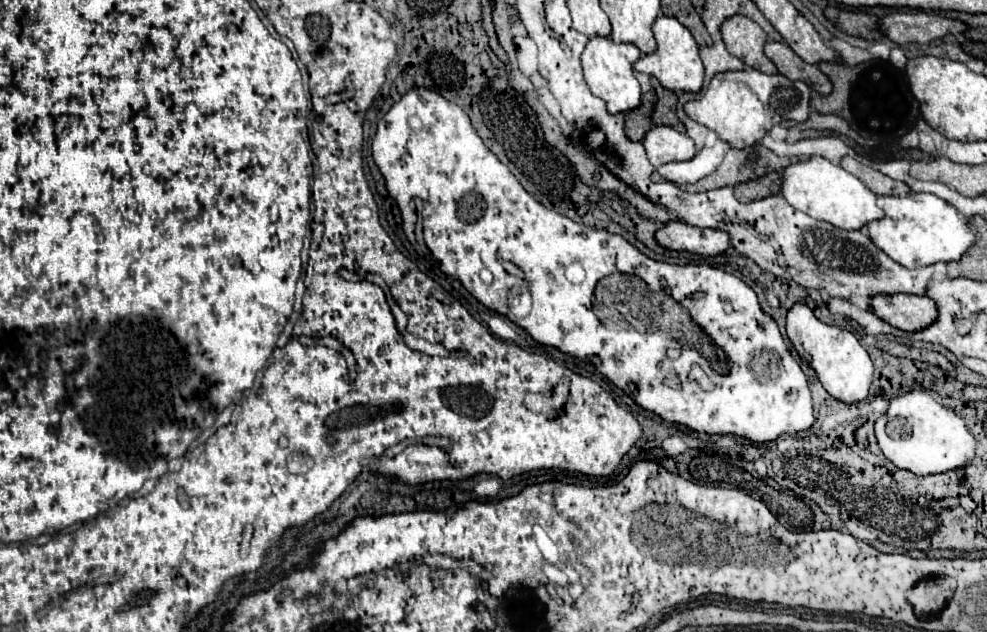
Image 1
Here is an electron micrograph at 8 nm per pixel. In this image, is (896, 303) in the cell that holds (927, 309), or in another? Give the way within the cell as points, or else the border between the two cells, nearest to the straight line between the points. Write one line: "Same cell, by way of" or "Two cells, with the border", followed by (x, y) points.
Same cell, by way of (912, 307)

